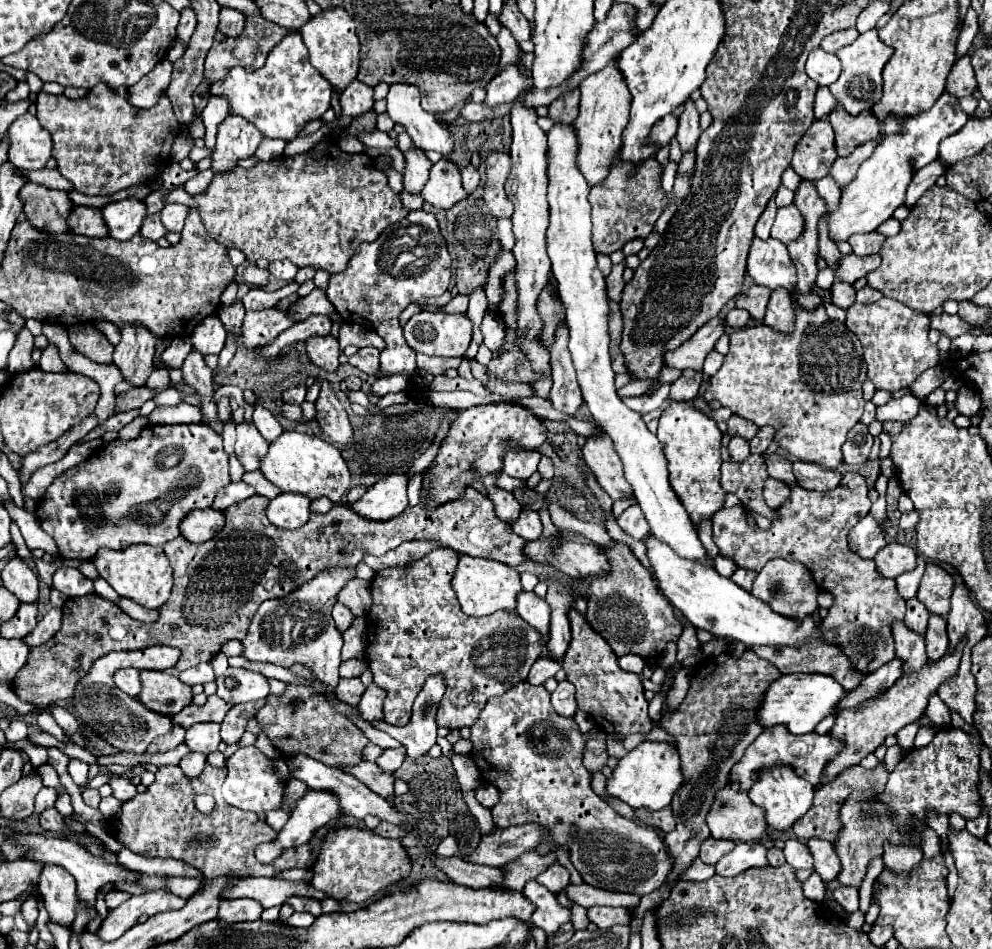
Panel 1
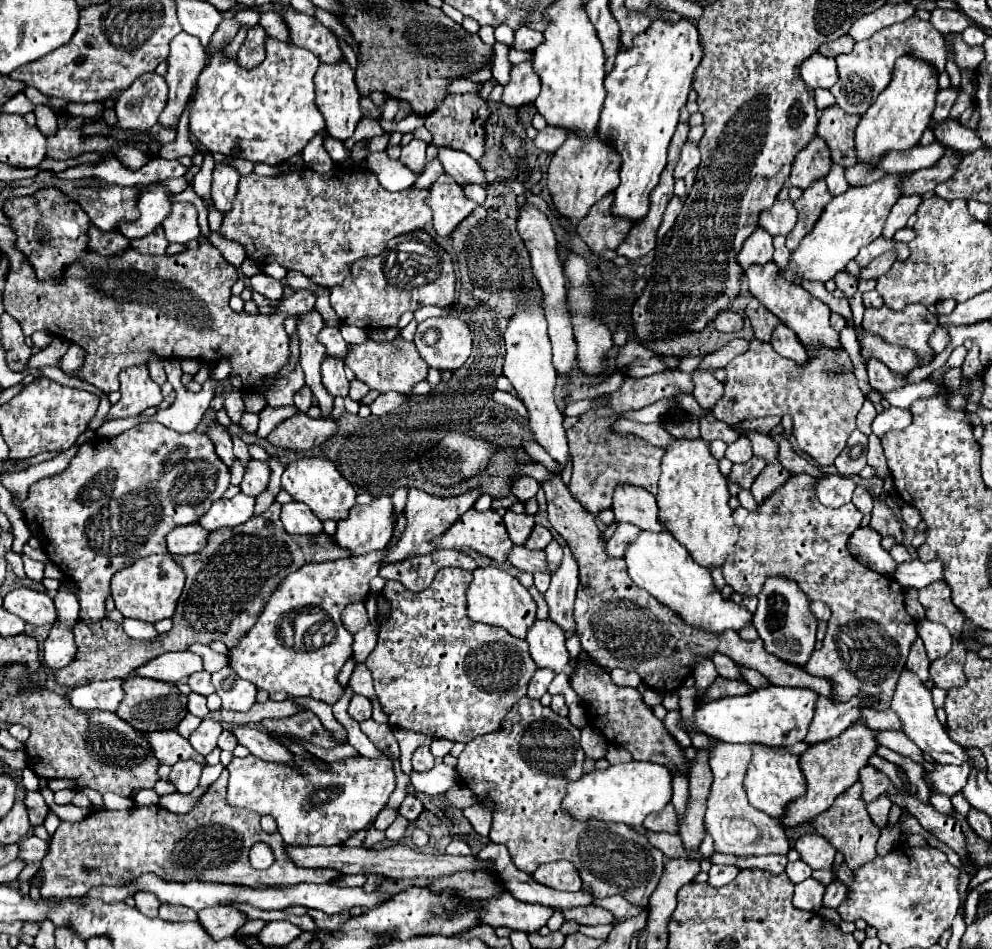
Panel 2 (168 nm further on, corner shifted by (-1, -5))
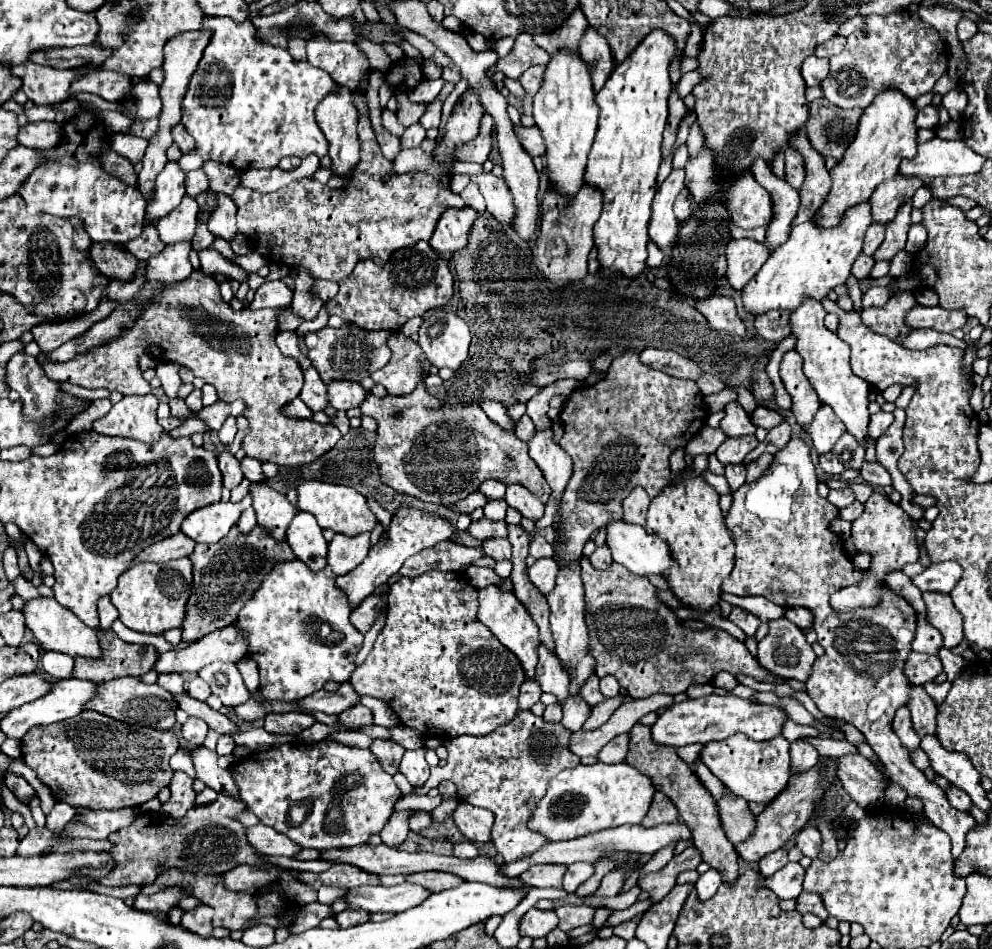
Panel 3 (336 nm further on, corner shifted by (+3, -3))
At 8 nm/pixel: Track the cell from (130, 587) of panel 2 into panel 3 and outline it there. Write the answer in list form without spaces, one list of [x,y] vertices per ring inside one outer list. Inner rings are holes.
[[[187,557],[169,563],[137,563],[119,577],[117,587],[111,591],[111,601],[119,611],[119,619],[133,631],[163,635],[169,629],[181,629],[191,597],[193,565]]]

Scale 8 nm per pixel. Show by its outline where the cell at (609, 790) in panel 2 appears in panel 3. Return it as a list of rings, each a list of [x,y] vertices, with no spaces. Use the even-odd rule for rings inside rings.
[[[595,763],[565,769],[551,779],[547,793],[531,811],[531,831],[543,833],[547,841],[571,841],[619,825],[637,825],[647,815],[655,787],[649,777],[627,763]]]

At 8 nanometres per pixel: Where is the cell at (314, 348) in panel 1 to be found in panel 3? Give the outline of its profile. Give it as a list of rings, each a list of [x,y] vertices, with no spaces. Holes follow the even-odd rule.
[[[331,381],[327,389],[329,389],[329,403],[337,411],[349,411],[353,407],[359,407],[369,393],[361,387],[361,383],[353,381]]]

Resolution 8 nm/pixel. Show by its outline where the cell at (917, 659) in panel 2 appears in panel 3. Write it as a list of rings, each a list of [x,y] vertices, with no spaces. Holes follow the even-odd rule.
[[[921,685],[911,687],[911,701],[907,707],[911,709],[911,723],[919,737],[923,737],[923,733],[935,733],[937,707]]]

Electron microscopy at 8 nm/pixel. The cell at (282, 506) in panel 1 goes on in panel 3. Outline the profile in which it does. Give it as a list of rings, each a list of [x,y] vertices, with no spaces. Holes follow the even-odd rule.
[[[299,511],[289,525],[287,543],[293,549],[295,557],[309,565],[311,571],[325,569],[327,565],[327,541],[321,527],[317,525],[311,513]]]

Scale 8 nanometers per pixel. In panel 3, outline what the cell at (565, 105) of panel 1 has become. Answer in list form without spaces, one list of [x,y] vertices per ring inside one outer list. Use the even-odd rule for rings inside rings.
[[[515,125],[515,133],[519,135],[519,143],[523,145],[523,149],[527,149],[527,153],[531,157],[545,155],[545,143],[543,143],[543,137],[541,137],[541,131],[539,129]]]

